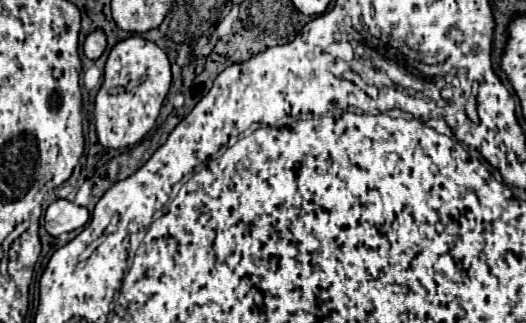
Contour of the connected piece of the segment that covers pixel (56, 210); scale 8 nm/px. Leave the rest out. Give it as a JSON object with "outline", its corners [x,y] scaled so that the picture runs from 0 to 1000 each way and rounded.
{"outline":[[[106,616],[103,628],[91,635],[87,672],[84,672],[84,703],[95,728],[110,734],[118,721],[141,715],[167,684],[167,647],[129,622],[129,616]]]}

